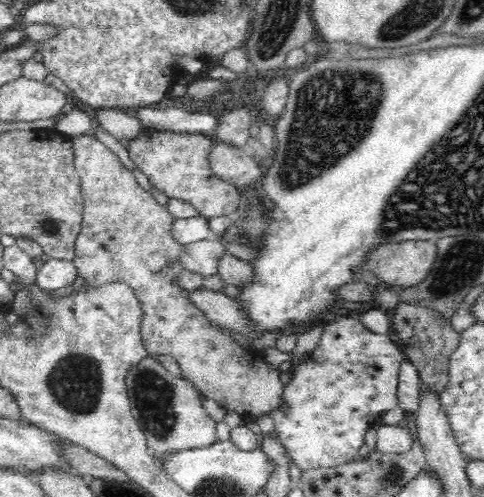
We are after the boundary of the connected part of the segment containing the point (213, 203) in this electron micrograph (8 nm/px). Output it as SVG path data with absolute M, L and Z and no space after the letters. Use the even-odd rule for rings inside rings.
M142 130L128 144L128 152L136 168L150 178L150 186L166 194L168 198L183 200L196 208L201 216L234 216L238 210L242 189L222 181L210 168L210 150L216 143L215 137L204 133L185 133L172 131Z

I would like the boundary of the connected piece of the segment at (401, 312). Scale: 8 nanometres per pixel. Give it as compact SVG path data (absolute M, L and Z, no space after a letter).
M400 303L395 308L392 321L392 331L402 342L406 359L416 365L423 386L429 388L430 392L440 394L448 386L449 358L459 344L460 333L454 332L451 321L444 319L440 313L417 304Z

